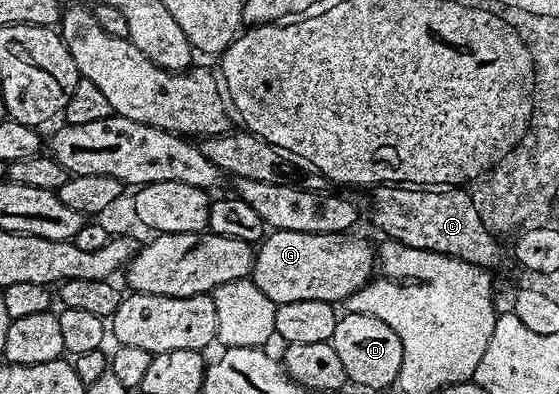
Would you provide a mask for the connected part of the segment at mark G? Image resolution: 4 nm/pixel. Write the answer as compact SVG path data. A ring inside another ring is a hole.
M272 230L258 244L249 278L257 285L260 295L276 305L289 301L342 304L357 289L371 282L377 267L376 248L353 236Z

